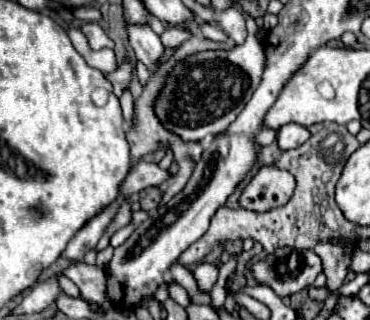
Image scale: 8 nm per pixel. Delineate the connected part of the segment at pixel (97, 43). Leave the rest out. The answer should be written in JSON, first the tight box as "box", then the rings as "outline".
{"box":[80,23,114,51],"outline":[[[84,23],[80,29],[88,37],[90,49],[98,51],[98,49],[104,49],[104,47],[114,47],[114,43],[110,41],[110,37],[102,31],[102,27],[98,23]]]}

